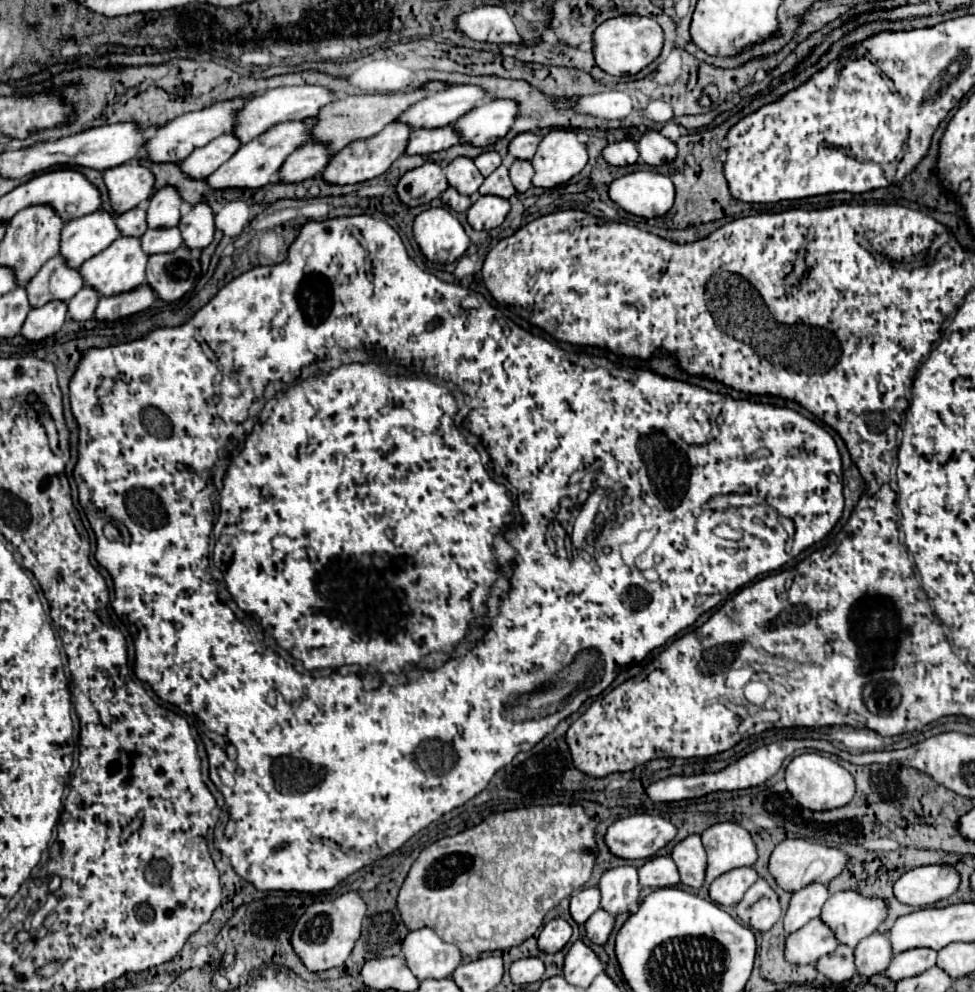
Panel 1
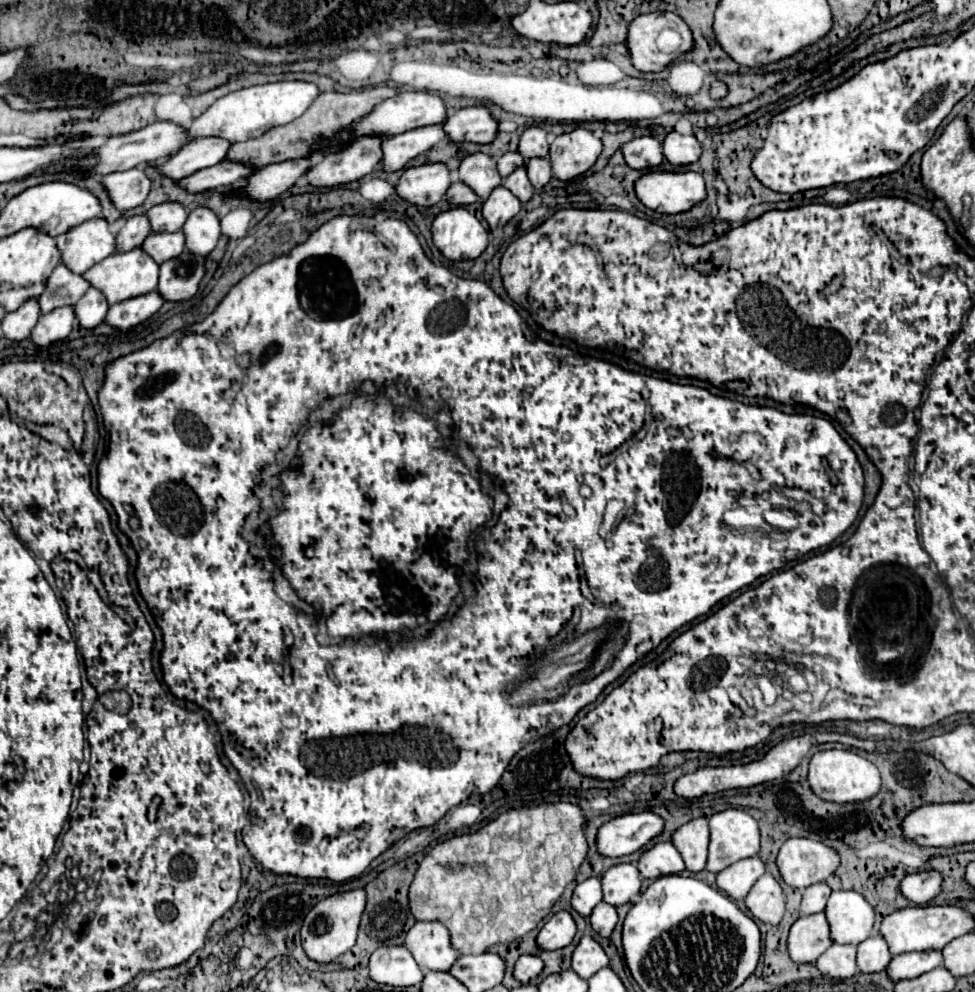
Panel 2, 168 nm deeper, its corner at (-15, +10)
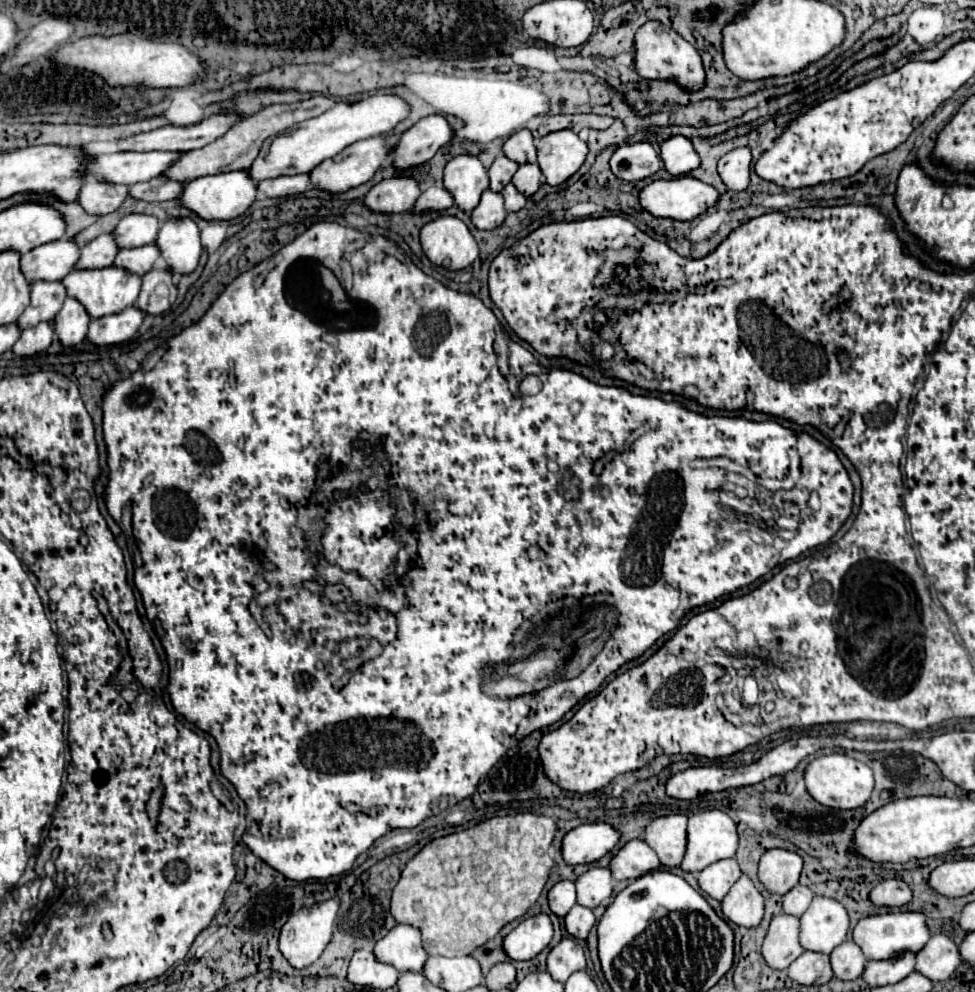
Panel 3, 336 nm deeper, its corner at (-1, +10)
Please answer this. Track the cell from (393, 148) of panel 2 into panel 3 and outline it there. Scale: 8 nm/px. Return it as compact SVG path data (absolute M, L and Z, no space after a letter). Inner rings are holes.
M372 136L366 140L360 140L358 144L350 144L350 148L344 148L334 158L322 160L322 164L318 164L318 168L314 168L314 172L308 172L310 182L314 188L324 190L324 192L332 192L332 194L348 192L350 188L356 188L356 186L368 182L380 170L382 162L390 154L390 150L392 150L392 146L386 144L384 136Z

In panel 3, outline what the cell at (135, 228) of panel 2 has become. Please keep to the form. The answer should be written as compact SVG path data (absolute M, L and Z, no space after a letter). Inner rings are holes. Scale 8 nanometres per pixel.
M102 234L96 240L88 242L82 248L82 260L74 266L76 270L96 270L96 268L108 268L114 264L114 258L118 254L116 242L112 234Z

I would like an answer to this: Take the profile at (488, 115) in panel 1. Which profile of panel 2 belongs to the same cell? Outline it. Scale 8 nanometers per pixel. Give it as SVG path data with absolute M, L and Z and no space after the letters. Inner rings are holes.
M478 104L450 112L444 122L444 130L454 142L466 140L476 144L490 144L498 134L498 120L484 104Z

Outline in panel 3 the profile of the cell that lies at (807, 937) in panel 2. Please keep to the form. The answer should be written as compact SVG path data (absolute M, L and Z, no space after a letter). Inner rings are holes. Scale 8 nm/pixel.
M788 914L774 916L762 944L762 956L766 964L770 964L770 968L786 970L804 952L804 948L798 942L798 934L800 920L796 916Z

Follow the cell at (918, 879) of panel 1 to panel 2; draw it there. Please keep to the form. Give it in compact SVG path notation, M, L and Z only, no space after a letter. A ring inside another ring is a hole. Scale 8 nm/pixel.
M922 870L922 872L906 874L900 884L900 892L916 904L926 904L942 892L942 882L944 878L940 872Z

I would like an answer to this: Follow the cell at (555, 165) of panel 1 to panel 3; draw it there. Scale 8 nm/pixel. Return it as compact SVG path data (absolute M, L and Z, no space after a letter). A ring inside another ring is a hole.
M552 132L536 140L538 166L546 178L546 184L564 184L586 160L588 146L574 132Z

